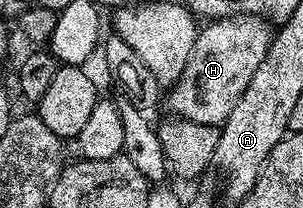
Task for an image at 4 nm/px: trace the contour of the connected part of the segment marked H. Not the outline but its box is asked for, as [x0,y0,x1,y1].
[167,17,258,128]

